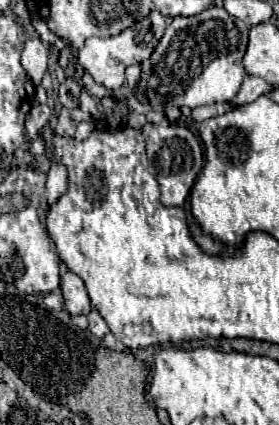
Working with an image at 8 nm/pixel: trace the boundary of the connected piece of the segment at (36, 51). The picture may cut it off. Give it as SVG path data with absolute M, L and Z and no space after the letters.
M39 38L25 42L23 54L21 54L21 64L27 70L33 84L39 86L43 74L47 72L47 48Z

